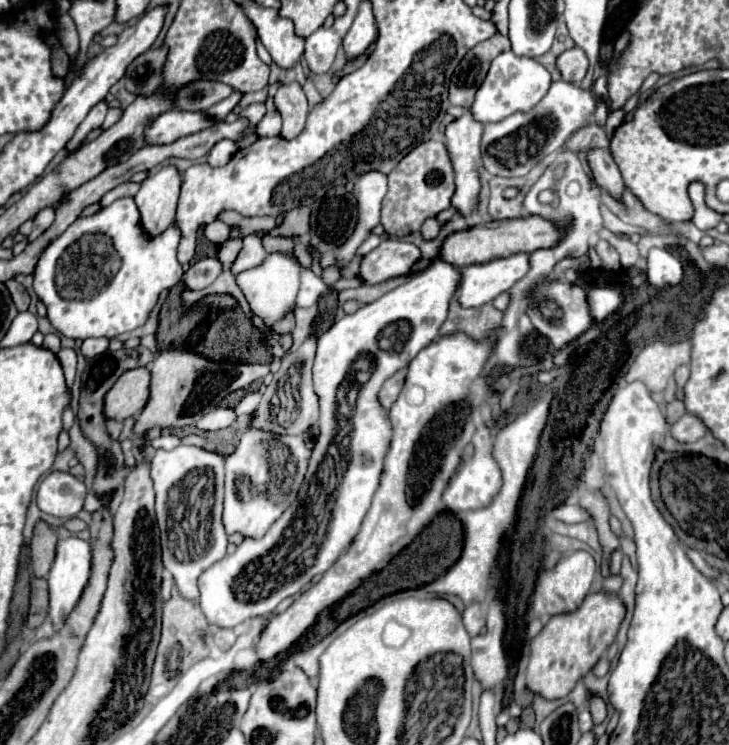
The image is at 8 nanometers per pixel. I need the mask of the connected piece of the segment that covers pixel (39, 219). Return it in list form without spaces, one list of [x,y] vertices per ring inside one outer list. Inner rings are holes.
[[[46,207],[38,212],[38,216],[34,218],[34,230],[32,234],[28,236],[28,242],[34,242],[40,234],[42,234],[47,228],[49,228],[55,220],[55,208]]]

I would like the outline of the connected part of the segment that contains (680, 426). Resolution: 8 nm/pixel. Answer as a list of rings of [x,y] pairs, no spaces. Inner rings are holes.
[[[684,414],[678,422],[672,424],[670,434],[672,434],[674,440],[678,440],[682,444],[690,444],[690,442],[700,440],[706,434],[706,428],[704,428],[704,424],[696,416]]]

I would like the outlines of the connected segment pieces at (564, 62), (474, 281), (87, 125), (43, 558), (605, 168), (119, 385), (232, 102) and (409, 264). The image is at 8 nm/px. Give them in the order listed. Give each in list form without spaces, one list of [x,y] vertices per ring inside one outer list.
[[[574,46],[556,58],[556,66],[562,74],[562,80],[578,84],[588,70],[588,58],[578,46]]]
[[[512,254],[508,258],[496,258],[488,264],[462,268],[456,300],[462,308],[480,308],[512,288],[512,284],[526,272],[528,254]]]
[[[98,102],[98,104],[88,112],[88,116],[82,120],[82,124],[78,126],[76,134],[74,134],[72,140],[66,144],[66,148],[68,148],[70,152],[76,152],[76,150],[82,146],[82,142],[86,140],[86,136],[90,134],[90,130],[102,126],[104,118],[106,118],[106,102]]]
[[[40,522],[34,528],[34,536],[30,542],[30,556],[32,556],[32,572],[36,578],[46,578],[50,572],[50,564],[54,564],[58,536],[56,530],[50,528],[46,522]]]
[[[590,148],[586,152],[586,160],[588,160],[588,166],[592,170],[592,176],[594,180],[604,188],[608,190],[612,196],[620,196],[624,192],[624,184],[622,184],[622,176],[620,176],[620,170],[616,166],[616,162],[612,160],[610,152],[602,150],[602,148]]]
[[[134,368],[124,372],[104,398],[106,420],[126,420],[128,416],[138,416],[144,404],[148,402],[148,382],[150,382],[150,372],[146,368]]]
[[[234,92],[234,94],[228,96],[226,100],[214,104],[214,106],[208,110],[208,116],[216,118],[216,120],[224,120],[224,118],[234,110],[234,106],[236,106],[236,102],[238,102],[240,98],[242,98],[242,94],[240,94],[240,92]]]
[[[382,240],[378,248],[362,256],[360,278],[366,286],[376,286],[408,274],[420,260],[422,254],[414,244],[402,240]]]

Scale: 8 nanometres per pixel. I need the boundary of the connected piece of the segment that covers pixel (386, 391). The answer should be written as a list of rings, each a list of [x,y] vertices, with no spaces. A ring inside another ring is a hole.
[[[406,368],[398,370],[392,378],[388,378],[380,390],[380,402],[384,408],[390,408],[390,404],[394,404],[394,400],[398,398],[402,384],[406,382]]]

